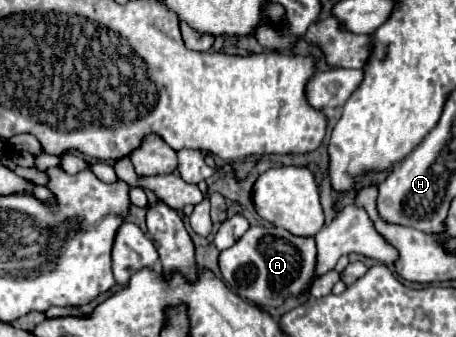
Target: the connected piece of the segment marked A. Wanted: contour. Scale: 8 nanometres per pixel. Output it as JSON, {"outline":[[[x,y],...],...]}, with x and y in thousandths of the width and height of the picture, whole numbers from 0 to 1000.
{"outline":[[[553,671],[509,736],[482,748],[482,807],[509,866],[561,908],[601,920],[636,878],[658,878],[689,813],[693,718],[684,700],[645,700],[605,671]]]}

